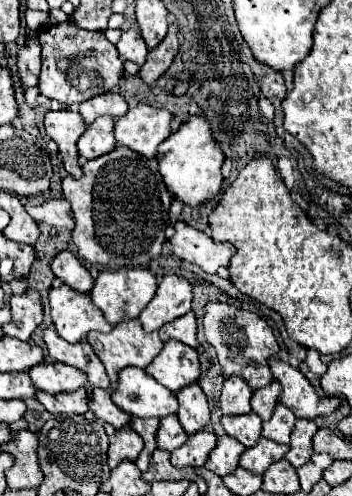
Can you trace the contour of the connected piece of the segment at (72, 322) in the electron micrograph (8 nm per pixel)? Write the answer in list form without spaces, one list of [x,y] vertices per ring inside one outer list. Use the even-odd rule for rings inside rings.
[[[68,285],[50,289],[50,315],[58,335],[70,343],[80,343],[90,331],[112,331],[112,325],[90,301],[90,295],[82,295]]]

